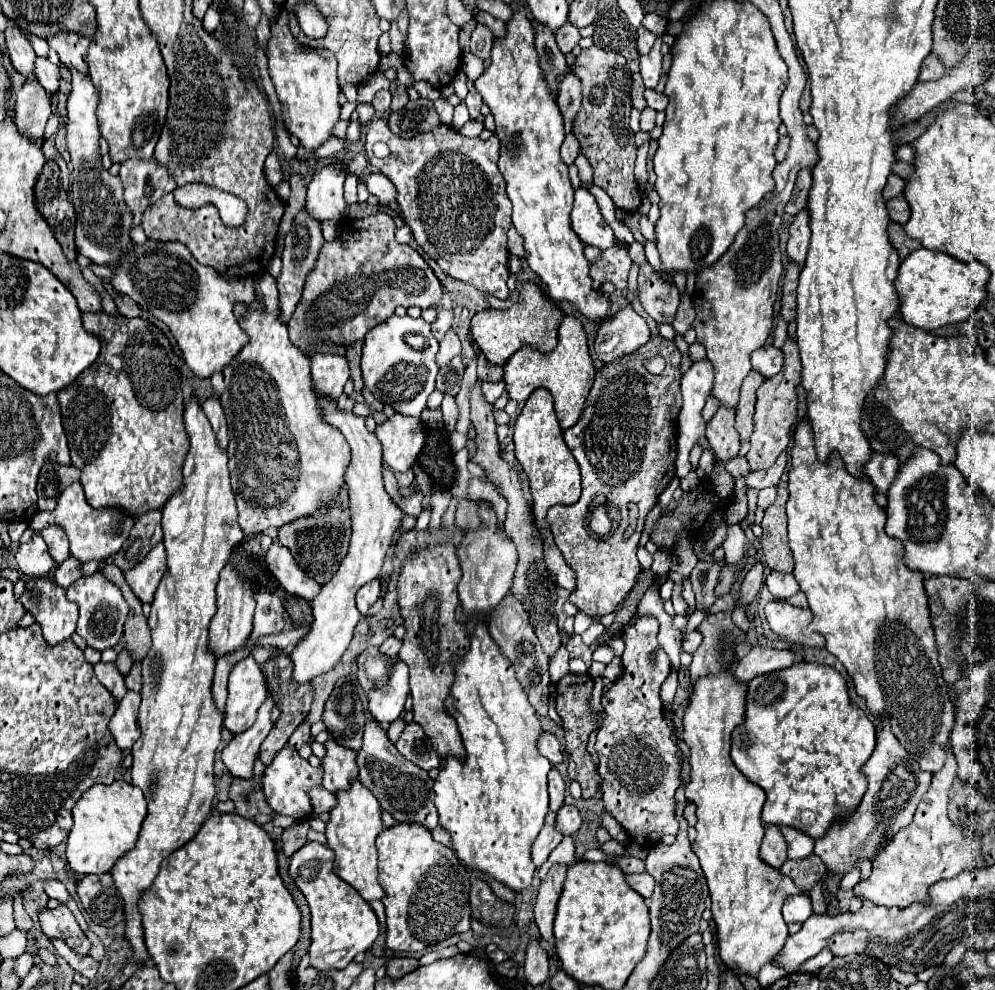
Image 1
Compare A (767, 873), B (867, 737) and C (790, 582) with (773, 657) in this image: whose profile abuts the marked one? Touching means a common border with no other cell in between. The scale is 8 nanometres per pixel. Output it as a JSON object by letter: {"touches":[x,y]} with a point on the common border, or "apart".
{"A":{"touches":[737,678]},"B":{"touches":[772,671]},"C":"apart"}

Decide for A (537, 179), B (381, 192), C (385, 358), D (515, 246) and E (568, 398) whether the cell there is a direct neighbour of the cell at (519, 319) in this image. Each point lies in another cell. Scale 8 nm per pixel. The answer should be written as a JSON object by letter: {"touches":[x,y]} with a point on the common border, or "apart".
{"A":{"touches":[547,295]},"B":"apart","C":"apart","D":"apart","E":{"touches":[535,348]}}

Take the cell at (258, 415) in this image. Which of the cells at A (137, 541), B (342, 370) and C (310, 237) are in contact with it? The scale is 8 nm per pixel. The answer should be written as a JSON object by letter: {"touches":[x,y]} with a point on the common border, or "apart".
{"A":"apart","B":{"touches":[311,377]},"C":{"touches":[278,302]}}

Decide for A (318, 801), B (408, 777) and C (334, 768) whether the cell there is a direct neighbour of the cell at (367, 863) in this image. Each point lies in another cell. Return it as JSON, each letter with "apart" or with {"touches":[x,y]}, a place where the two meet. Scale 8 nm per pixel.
{"A":{"touches":[335,804]},"B":{"touches":[371,791]},"C":{"touches":[349,785]}}

